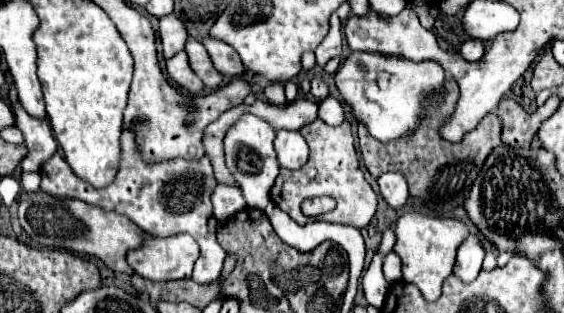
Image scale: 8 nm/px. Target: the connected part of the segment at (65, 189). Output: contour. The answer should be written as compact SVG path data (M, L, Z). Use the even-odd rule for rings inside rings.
M123 131L121 135L121 161L117 177L107 187L91 187L79 179L71 169L67 171L41 171L41 189L49 195L71 195L85 203L97 205L105 211L117 211L129 217L145 233L153 237L171 237L177 233L189 233L201 247L201 255L193 269L193 281L211 283L221 275L227 253L215 239L215 217L211 207L211 191L217 185L213 167L207 157L199 161L167 161L161 165L145 165L135 149L133 135Z

